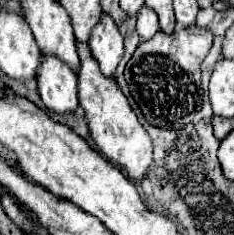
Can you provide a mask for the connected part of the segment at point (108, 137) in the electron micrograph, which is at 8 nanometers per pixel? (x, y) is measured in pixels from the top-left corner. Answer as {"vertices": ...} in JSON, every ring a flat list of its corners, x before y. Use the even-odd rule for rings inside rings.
{"vertices":[[78,42,78,54,80,54,80,64,82,64,78,72,78,100,86,112,90,136,94,138,96,146,110,162,120,166,134,182,142,184,142,180,148,176,152,168,152,140,148,132,142,128,142,124,138,122,136,114,132,112,116,80,110,80,100,72,98,62,90,54,90,48]]}

